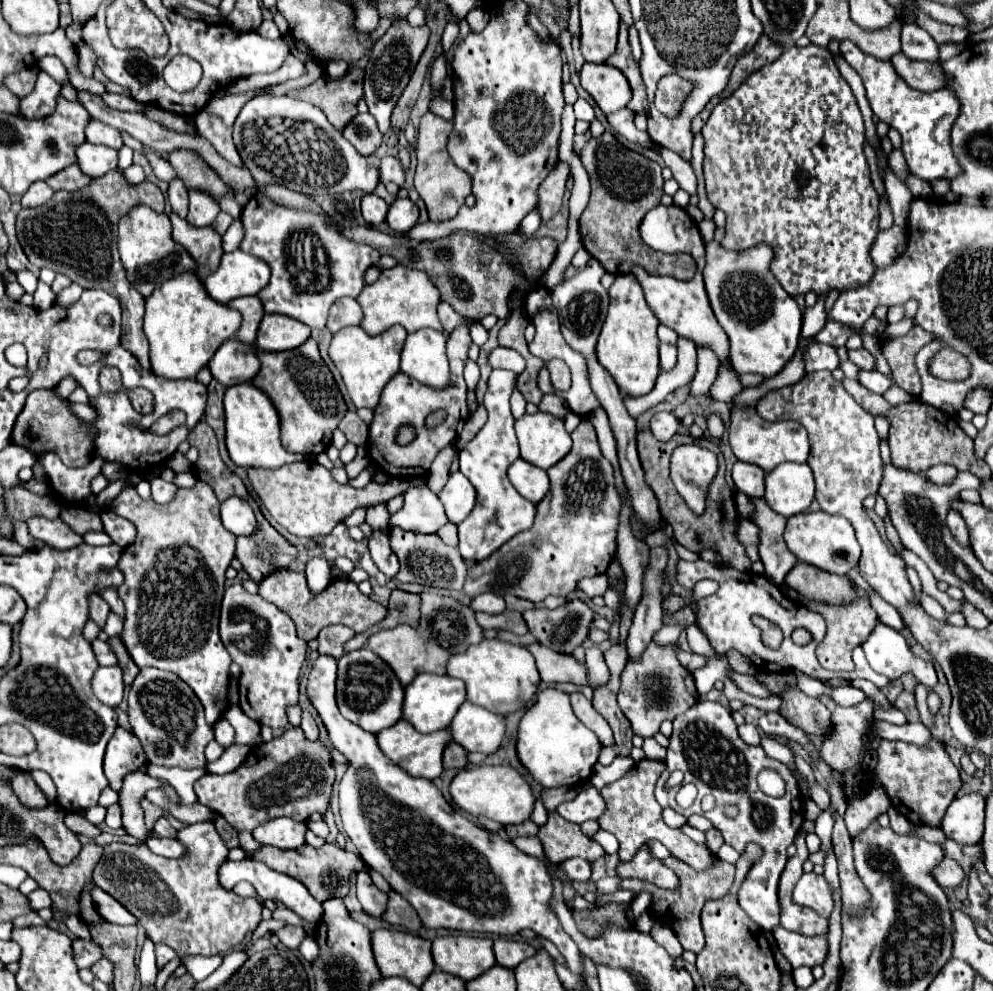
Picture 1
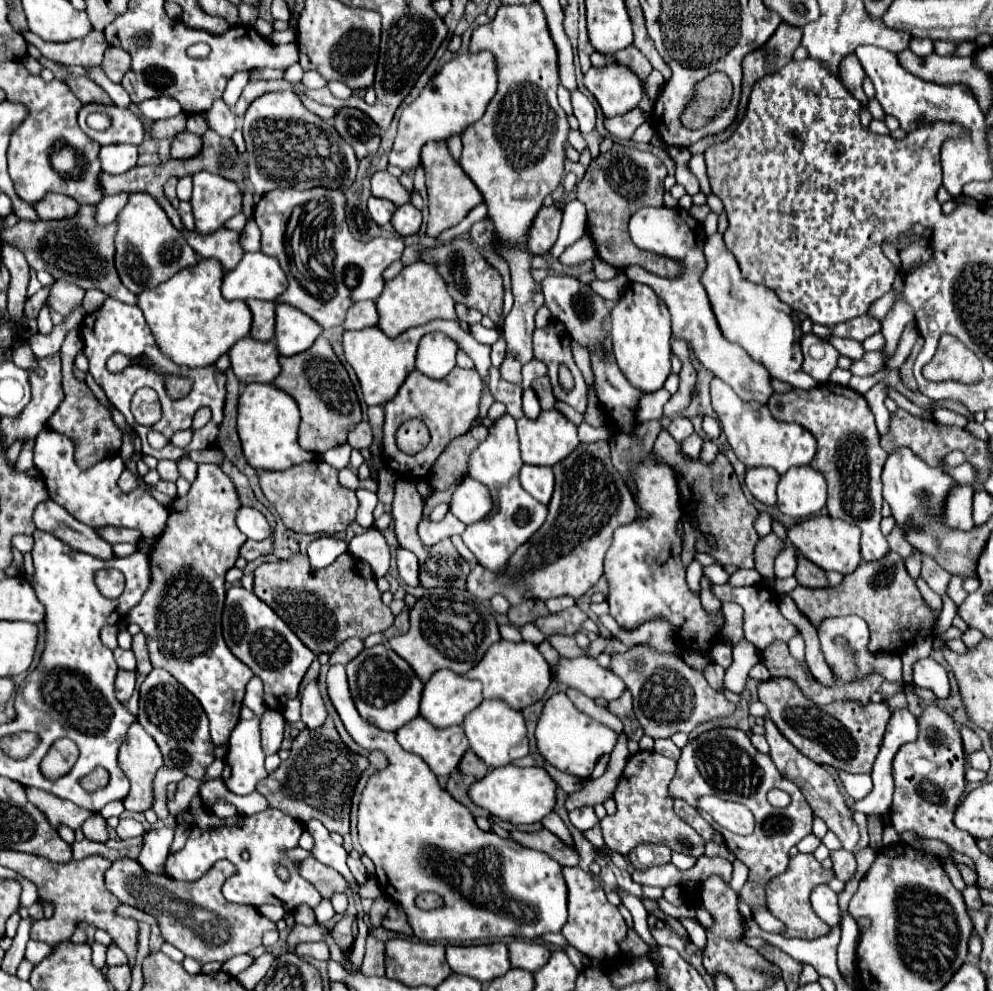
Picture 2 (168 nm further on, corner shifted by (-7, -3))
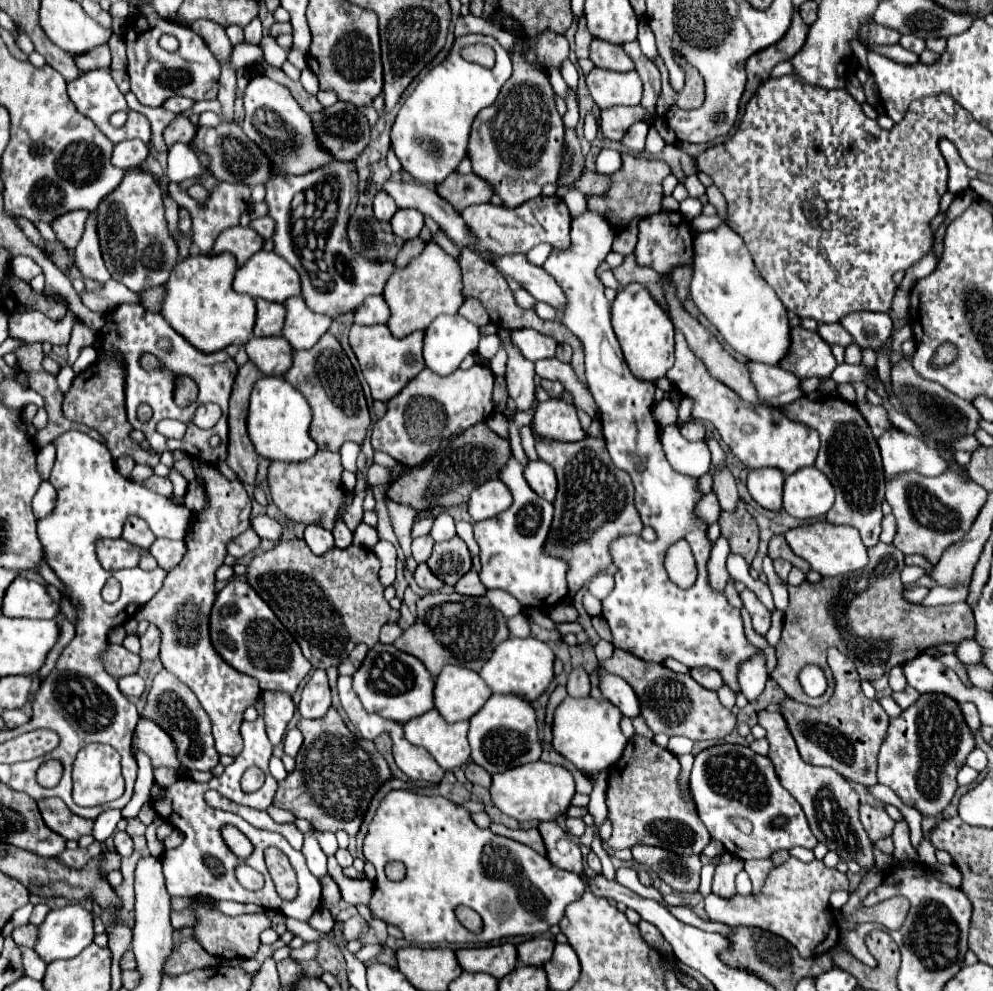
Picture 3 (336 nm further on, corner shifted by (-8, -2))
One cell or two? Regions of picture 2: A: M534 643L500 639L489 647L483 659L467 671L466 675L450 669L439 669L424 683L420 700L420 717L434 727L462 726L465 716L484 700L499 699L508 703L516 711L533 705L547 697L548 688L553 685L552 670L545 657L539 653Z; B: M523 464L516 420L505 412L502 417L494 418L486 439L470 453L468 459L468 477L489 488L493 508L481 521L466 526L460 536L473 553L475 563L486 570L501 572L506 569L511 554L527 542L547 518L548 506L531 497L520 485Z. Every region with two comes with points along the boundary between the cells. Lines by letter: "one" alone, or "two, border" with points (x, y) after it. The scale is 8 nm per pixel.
A: two, border (465, 676), (476, 679), (481, 684), (481, 696), (484, 699)
B: one

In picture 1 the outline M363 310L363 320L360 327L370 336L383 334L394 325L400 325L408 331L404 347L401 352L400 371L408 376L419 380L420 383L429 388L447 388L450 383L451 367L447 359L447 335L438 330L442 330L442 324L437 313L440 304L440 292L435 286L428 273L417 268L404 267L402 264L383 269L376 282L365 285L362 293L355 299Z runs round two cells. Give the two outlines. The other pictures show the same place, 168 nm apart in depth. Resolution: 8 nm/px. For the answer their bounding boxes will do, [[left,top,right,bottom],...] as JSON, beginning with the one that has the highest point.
[[355,264,442,336],[400,328,451,388]]

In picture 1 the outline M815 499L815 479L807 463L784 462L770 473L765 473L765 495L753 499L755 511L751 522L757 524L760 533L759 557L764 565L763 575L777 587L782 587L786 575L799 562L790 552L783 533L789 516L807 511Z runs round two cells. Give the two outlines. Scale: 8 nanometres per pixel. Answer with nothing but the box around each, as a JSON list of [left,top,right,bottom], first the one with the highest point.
[[765,462,815,519],[751,498,799,587]]

